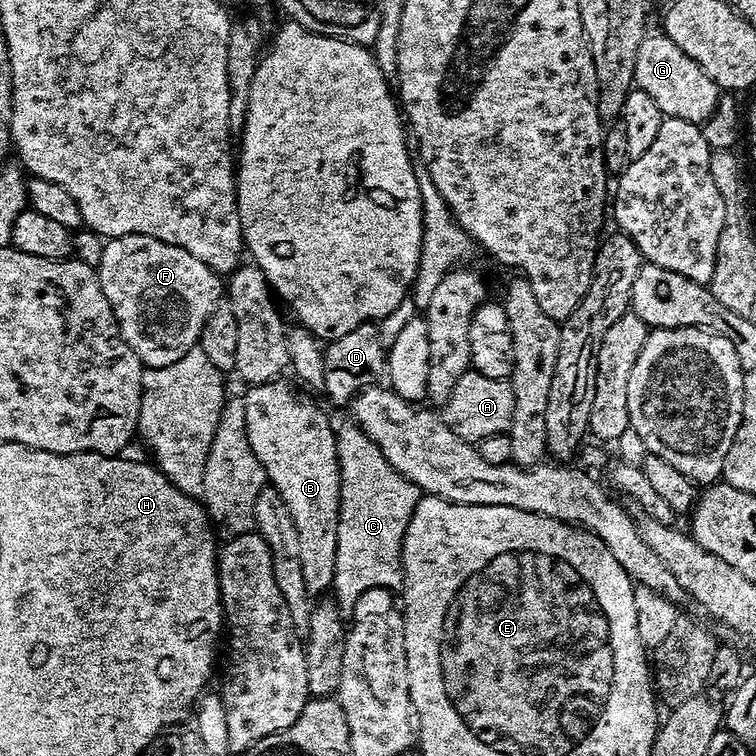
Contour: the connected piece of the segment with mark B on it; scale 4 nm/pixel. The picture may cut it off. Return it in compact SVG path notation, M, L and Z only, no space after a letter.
M284 379L251 385L248 393L243 393L246 434L257 465L263 475L264 472L268 475L267 483L282 494L282 502L290 509L294 526L298 526L306 590L309 594L317 594L332 588L338 550L340 459L336 453L337 429L328 421L327 414L307 396L307 391L301 390L291 379Z

